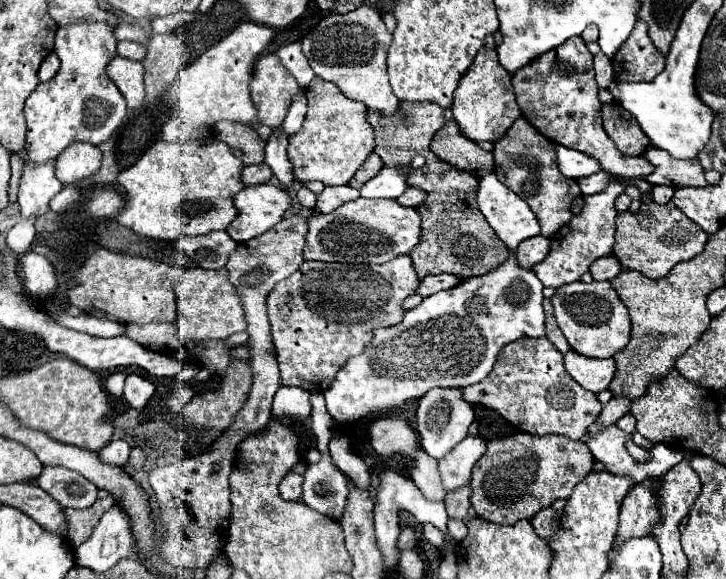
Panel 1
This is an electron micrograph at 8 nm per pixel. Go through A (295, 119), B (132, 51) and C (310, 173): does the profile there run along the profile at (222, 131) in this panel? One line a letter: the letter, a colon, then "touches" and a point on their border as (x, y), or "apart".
A: apart
B: apart
C: apart

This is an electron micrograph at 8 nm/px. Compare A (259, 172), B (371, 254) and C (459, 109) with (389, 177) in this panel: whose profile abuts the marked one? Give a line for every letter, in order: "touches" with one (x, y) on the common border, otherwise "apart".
A: apart
B: touches (377, 197)
C: apart

